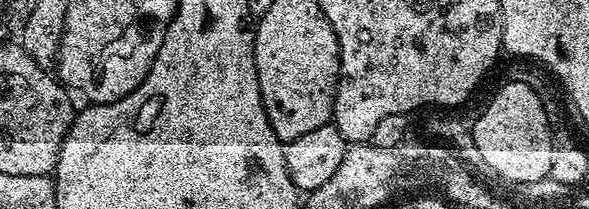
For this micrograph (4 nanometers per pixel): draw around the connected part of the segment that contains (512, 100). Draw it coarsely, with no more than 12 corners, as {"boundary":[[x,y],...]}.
{"boundary":[[503,85],[472,128],[474,152],[513,183],[550,178],[543,97]]}

